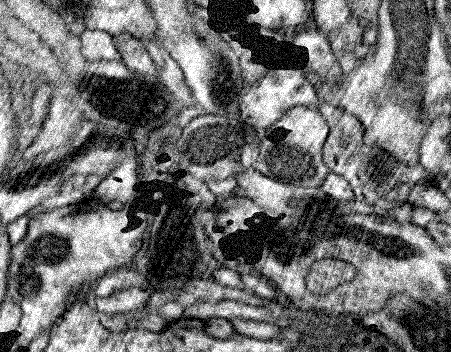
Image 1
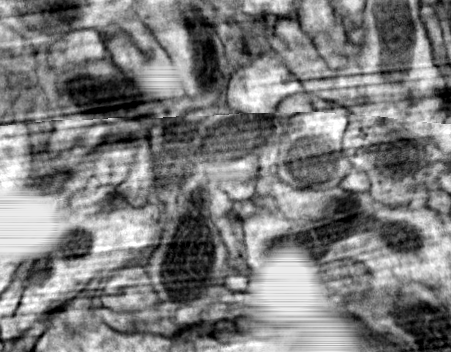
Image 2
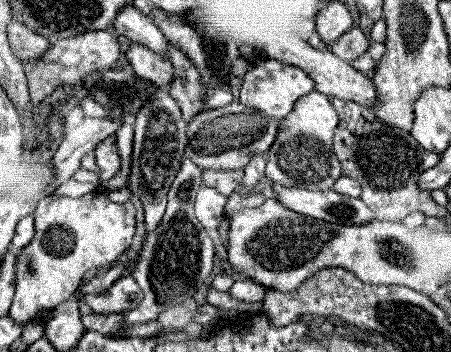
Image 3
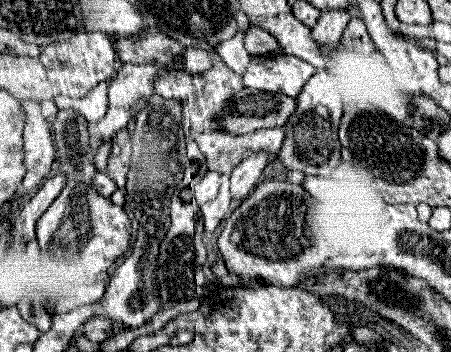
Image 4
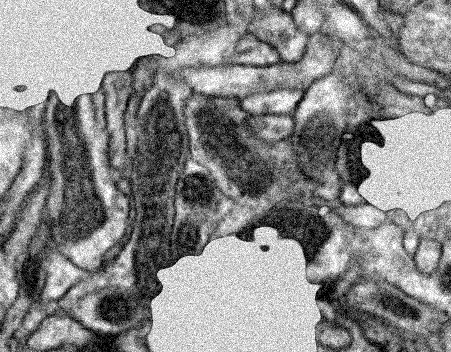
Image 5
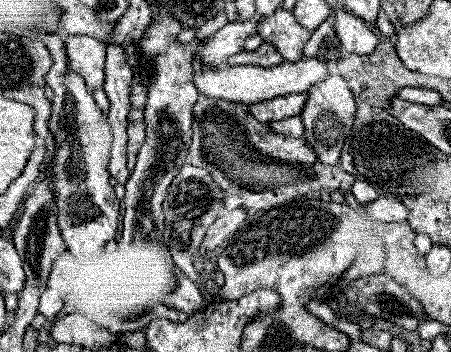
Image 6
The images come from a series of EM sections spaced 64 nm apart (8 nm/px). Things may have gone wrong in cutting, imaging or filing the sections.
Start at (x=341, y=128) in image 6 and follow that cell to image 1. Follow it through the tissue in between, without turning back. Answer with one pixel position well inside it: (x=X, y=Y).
(x=291, y=151)

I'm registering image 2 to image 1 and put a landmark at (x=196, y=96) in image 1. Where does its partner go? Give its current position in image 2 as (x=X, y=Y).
(x=185, y=89)

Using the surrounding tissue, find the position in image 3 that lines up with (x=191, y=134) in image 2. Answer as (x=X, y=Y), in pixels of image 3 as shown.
(x=175, y=132)

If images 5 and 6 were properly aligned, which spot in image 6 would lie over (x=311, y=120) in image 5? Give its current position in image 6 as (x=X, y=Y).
(x=315, y=124)

